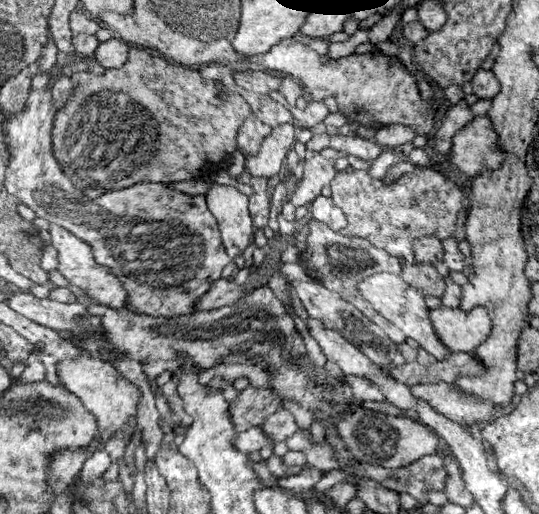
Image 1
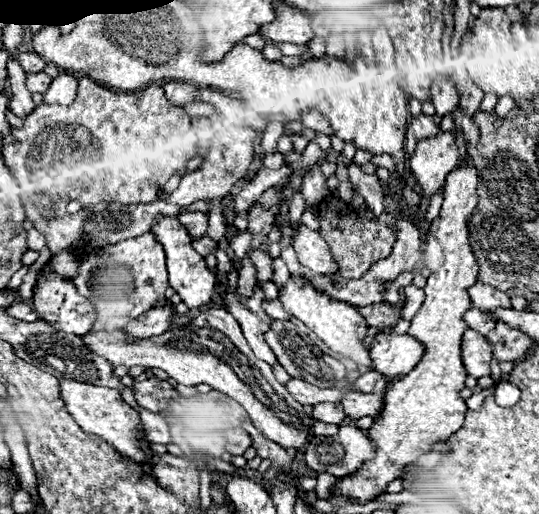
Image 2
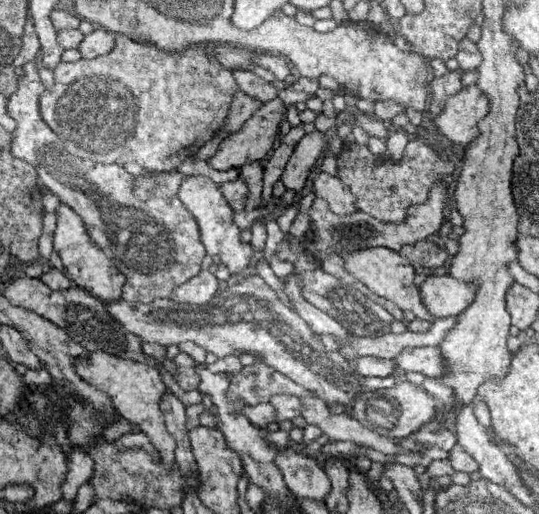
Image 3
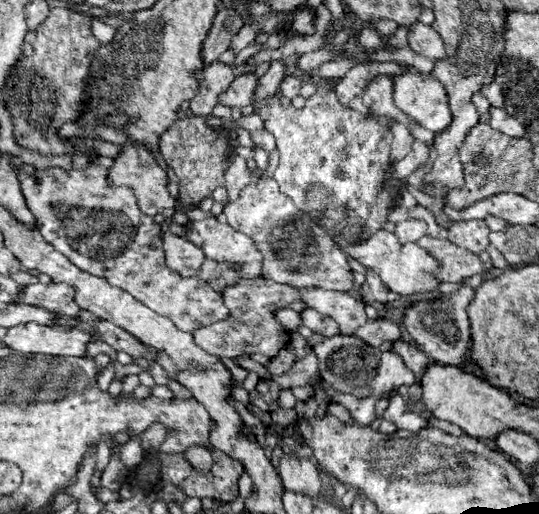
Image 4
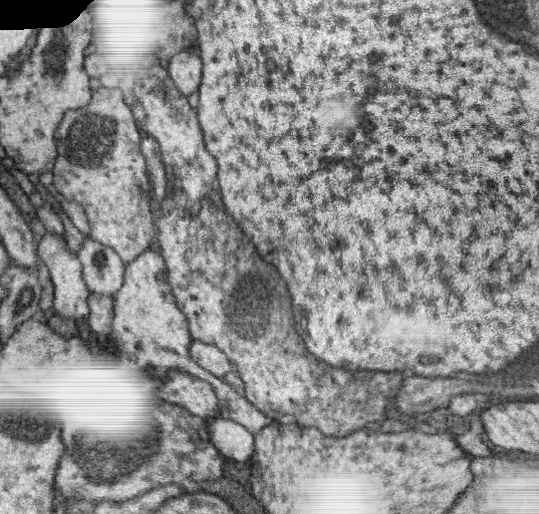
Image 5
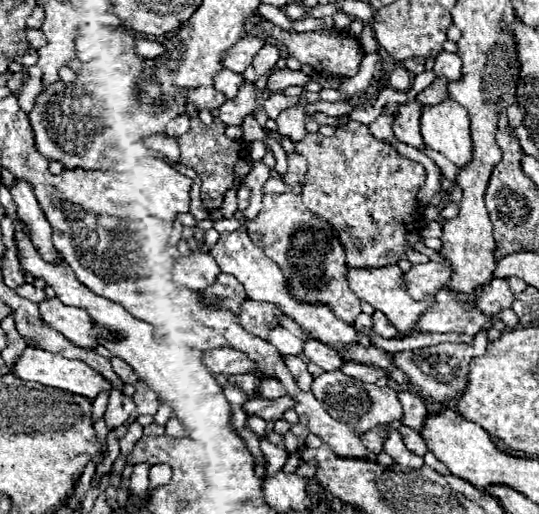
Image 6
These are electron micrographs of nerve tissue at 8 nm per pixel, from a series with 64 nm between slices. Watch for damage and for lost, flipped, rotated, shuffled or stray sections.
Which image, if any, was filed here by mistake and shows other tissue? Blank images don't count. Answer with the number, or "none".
5

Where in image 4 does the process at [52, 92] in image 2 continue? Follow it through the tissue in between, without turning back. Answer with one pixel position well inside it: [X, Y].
[37, 13]

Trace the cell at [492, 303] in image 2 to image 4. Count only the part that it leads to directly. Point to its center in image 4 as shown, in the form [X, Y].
[514, 208]

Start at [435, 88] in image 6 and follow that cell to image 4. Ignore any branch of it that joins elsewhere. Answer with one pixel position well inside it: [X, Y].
[350, 90]

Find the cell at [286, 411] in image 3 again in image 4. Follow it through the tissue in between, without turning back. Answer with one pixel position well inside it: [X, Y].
[279, 364]

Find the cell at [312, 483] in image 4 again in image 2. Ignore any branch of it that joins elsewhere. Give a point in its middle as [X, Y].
[251, 502]

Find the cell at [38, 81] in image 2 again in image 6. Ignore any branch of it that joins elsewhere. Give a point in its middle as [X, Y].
[36, 38]

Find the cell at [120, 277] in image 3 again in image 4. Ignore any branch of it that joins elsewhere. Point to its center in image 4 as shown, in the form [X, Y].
[7, 188]

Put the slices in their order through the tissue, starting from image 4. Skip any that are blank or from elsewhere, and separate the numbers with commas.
4, 6, 1, 3, 2

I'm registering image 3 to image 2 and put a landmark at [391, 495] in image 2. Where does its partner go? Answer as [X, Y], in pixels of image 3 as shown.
[448, 450]

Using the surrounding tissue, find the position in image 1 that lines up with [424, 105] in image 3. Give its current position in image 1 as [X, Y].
[431, 132]

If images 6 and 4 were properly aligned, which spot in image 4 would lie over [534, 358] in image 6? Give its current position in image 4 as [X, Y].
[528, 301]

